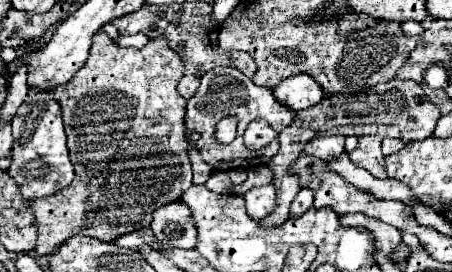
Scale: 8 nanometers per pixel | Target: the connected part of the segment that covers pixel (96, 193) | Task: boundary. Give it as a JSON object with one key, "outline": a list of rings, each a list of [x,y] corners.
{"outline":[[[98,30],[92,36],[92,48],[90,48],[90,56],[86,60],[86,64],[82,66],[82,70],[74,76],[74,80],[70,80],[70,84],[64,84],[62,88],[54,90],[54,100],[58,100],[60,108],[62,108],[62,120],[64,120],[64,128],[66,128],[66,136],[68,136],[68,152],[70,152],[70,160],[74,164],[74,180],[70,186],[66,186],[64,190],[56,192],[54,196],[44,198],[44,210],[42,210],[42,198],[32,200],[32,210],[36,216],[36,224],[38,224],[38,246],[36,246],[36,254],[38,256],[48,256],[50,252],[54,252],[54,248],[58,248],[58,244],[62,244],[62,240],[74,236],[74,234],[86,234],[92,238],[98,238],[102,242],[112,242],[118,236],[144,228],[152,222],[152,212],[164,204],[176,202],[180,192],[190,188],[192,184],[192,168],[190,168],[190,160],[188,160],[188,142],[184,140],[184,112],[186,112],[186,100],[176,92],[176,86],[180,82],[180,78],[184,76],[184,64],[180,60],[180,56],[168,46],[166,38],[156,38],[150,40],[144,48],[120,48],[114,44],[114,40],[104,32]]]}

